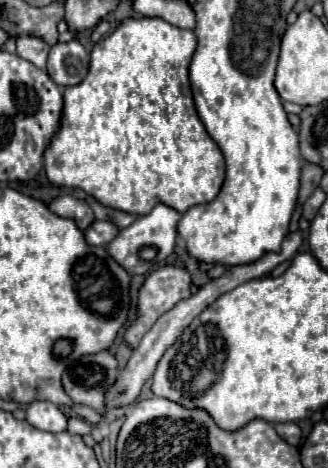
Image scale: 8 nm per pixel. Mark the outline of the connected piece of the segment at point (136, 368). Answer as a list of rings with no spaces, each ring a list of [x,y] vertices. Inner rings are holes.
[[[296,231],[296,233],[288,233],[288,237],[284,239],[284,243],[282,243],[282,253],[266,253],[262,259],[258,259],[256,263],[250,263],[250,265],[238,265],[238,267],[230,267],[222,277],[218,277],[218,279],[212,279],[210,283],[206,283],[204,287],[200,287],[198,289],[198,293],[194,293],[194,295],[190,295],[188,299],[184,299],[184,301],[180,301],[178,305],[174,305],[168,313],[164,313],[154,325],[152,325],[152,329],[142,337],[142,341],[138,343],[138,347],[134,349],[134,353],[132,353],[132,357],[130,357],[130,361],[128,361],[128,365],[120,371],[120,377],[118,377],[118,381],[112,385],[112,389],[108,391],[108,395],[106,395],[106,403],[108,403],[108,407],[112,409],[112,407],[124,407],[124,405],[130,405],[136,397],[138,397],[138,393],[140,393],[140,389],[142,389],[142,385],[146,383],[146,379],[154,373],[154,369],[156,369],[156,363],[160,361],[160,357],[164,355],[164,351],[178,339],[178,335],[182,333],[182,329],[186,329],[212,301],[216,301],[216,297],[220,297],[222,293],[226,293],[226,291],[230,291],[230,289],[234,289],[236,285],[242,285],[244,281],[250,281],[250,279],[258,279],[258,277],[264,277],[264,275],[268,275],[278,263],[282,263],[282,261],[286,261],[286,259],[292,259],[294,255],[296,255],[296,251],[298,251],[298,247],[300,247],[300,243],[302,243],[302,233],[300,231]]]

